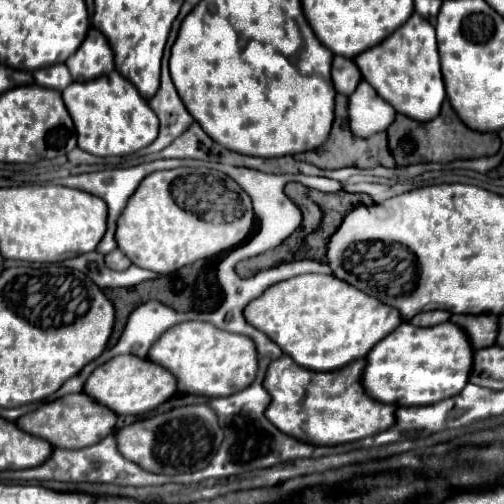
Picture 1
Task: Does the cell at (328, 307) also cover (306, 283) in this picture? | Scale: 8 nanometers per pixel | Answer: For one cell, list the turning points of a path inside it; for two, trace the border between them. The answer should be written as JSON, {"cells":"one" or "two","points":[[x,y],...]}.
{"cells":"one","points":[[320,295]]}

